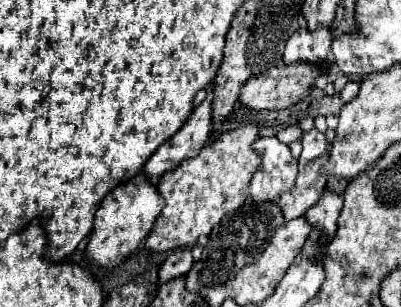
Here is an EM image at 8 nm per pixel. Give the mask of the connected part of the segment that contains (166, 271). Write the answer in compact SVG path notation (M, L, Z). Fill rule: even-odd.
M179 250L179 252L169 254L169 258L159 268L159 286L173 278L185 276L185 272L187 272L187 268L191 268L191 264L193 264L193 258L191 258L189 250Z

